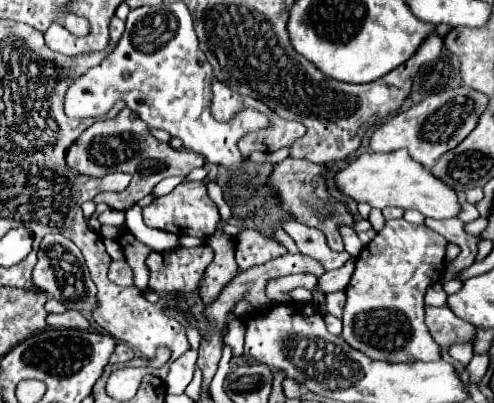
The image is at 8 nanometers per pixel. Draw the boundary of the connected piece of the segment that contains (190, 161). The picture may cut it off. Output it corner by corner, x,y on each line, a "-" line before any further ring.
122,109
116,117
96,121
92,127
88,127
68,149
66,163
72,169
78,169
80,173
102,177
104,173
112,171
124,171
132,175
130,185
122,192
103,192
94,197
94,203
108,203
112,209
128,209
134,203
138,203
142,197
146,197
152,187
166,179
166,177
186,177
192,169
202,165
202,157
188,151
188,149
172,149
168,143
160,143
150,135
150,129
144,125
138,113
132,113
130,109

